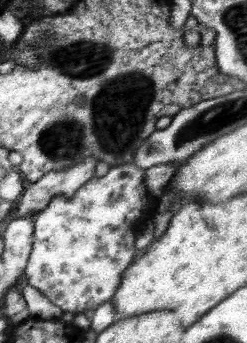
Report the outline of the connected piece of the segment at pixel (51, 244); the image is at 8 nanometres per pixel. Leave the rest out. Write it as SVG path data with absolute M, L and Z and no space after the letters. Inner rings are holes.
M126 163L119 166L110 166L109 171L106 175L102 177L93 176L91 179L87 180L70 198L65 196L55 196L55 199L51 200L45 209L37 212L37 217L35 217L34 223L34 234L32 250L25 266L25 275L28 277L28 285L39 289L41 293L45 294L45 297L53 303L60 307L62 312L71 312L72 314L85 313L88 310L95 310L98 305L110 301L119 288L121 283L121 278L123 277L123 272L127 270L127 266L133 262L135 259L135 241L134 236L137 235L141 221L145 221L147 218L152 218L155 215L156 208L148 207L144 203L147 201L148 189L145 186L145 170L141 167L137 167L134 163Z

